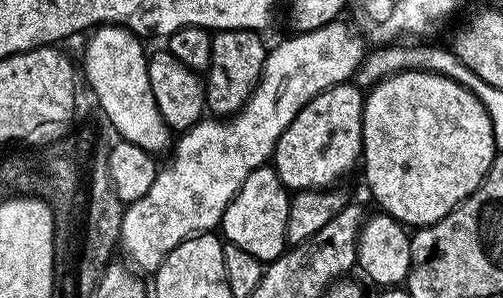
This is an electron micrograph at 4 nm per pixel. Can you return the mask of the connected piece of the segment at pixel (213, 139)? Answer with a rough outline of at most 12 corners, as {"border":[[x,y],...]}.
{"border":[[333,22],[269,51],[235,116],[179,133],[124,209],[119,247],[155,273],[219,229],[318,94],[347,84],[363,35]]}

